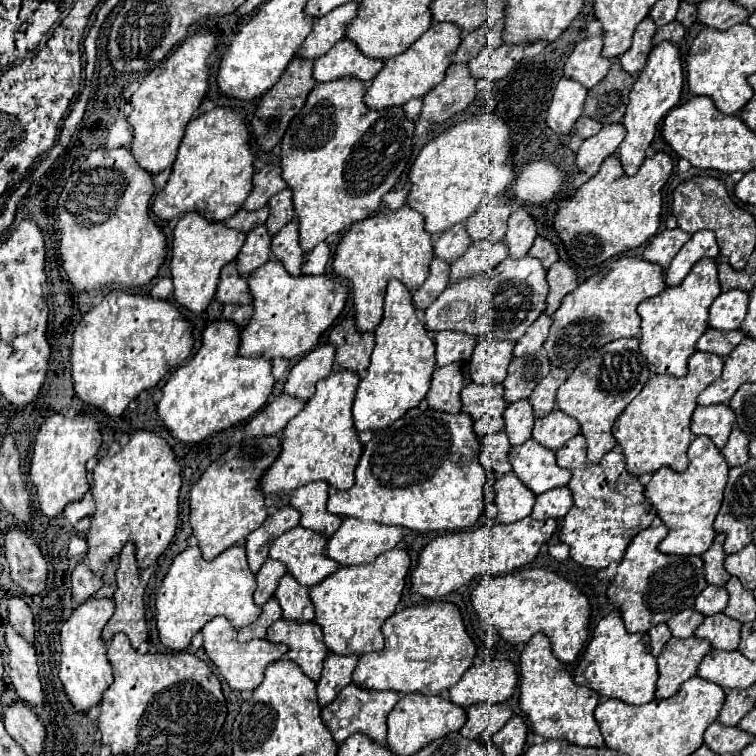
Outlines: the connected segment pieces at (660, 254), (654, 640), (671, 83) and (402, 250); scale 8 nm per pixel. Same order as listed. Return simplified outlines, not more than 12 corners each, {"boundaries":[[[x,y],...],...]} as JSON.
{"boundaries":[[[680,228],[658,232],[644,258],[668,268],[690,240]],[[666,624],[652,626],[650,646],[658,656],[664,644],[672,638]],[[654,46],[630,90],[618,158],[638,172],[684,88],[680,48]],[[408,204],[344,234],[334,272],[350,280],[356,324],[382,322],[388,280],[416,290],[432,236]]]}

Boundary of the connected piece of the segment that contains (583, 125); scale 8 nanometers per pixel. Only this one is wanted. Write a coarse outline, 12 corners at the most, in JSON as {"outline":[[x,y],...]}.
{"outline":[[582,114],[574,128],[582,138],[600,132],[602,124]]}

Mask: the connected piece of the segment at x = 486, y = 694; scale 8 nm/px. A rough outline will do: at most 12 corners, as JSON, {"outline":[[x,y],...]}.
{"outline":[[484,660],[464,672],[448,698],[462,708],[514,694],[516,666]]}

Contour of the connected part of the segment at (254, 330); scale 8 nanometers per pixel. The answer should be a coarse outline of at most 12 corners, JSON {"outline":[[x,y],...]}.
{"outline":[[248,276],[254,316],[242,356],[298,358],[342,312],[348,286],[290,276]]}

